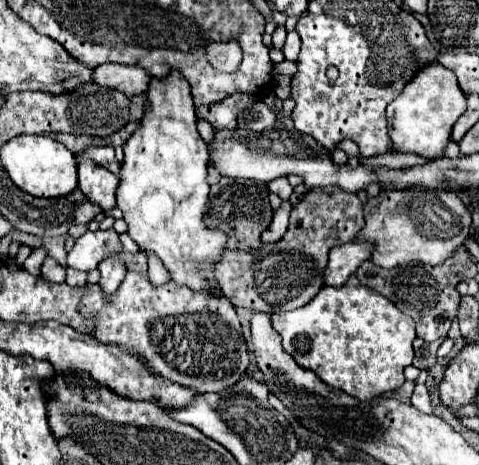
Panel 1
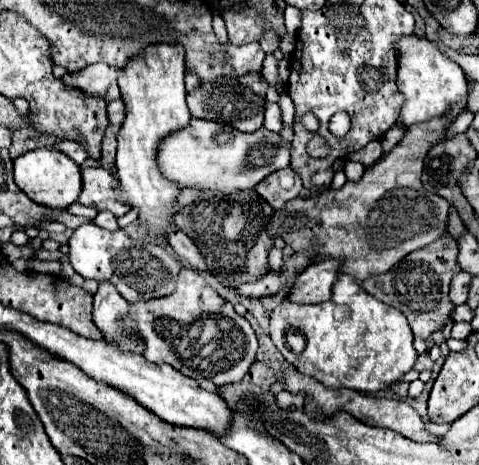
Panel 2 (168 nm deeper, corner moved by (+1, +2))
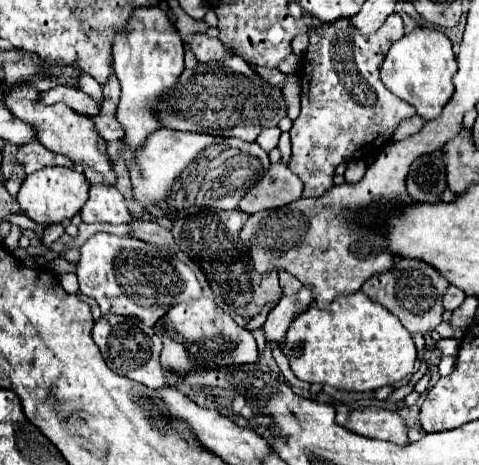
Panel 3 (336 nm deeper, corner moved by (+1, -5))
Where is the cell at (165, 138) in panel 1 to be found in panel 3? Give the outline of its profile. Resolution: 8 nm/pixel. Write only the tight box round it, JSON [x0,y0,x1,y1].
[112,7,184,149]

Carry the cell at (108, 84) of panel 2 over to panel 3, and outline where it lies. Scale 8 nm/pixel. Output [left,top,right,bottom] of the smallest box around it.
[38,85,100,117]

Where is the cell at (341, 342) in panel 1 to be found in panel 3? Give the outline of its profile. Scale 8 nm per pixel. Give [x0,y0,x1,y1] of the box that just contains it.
[282,291,416,391]

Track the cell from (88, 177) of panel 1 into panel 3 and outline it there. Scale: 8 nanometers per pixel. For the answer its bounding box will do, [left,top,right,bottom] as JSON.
[80,185,132,223]

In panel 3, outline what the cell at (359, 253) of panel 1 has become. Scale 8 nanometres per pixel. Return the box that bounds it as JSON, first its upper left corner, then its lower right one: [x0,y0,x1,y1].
[264,287,312,343]

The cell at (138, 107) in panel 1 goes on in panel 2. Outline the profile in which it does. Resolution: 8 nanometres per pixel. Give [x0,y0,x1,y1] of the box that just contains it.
[108,100,126,124]

